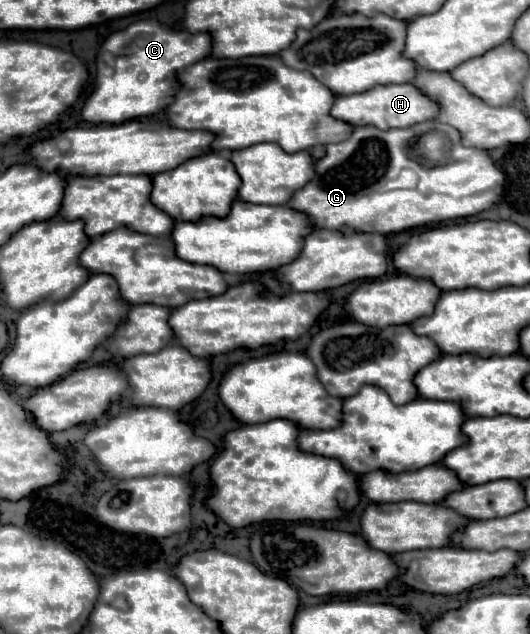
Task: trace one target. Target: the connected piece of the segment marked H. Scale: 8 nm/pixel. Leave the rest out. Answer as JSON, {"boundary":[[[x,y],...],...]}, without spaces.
{"boundary":[[[388,84],[388,86],[378,86],[378,88],[372,88],[370,92],[362,92],[354,96],[338,96],[334,100],[330,116],[350,126],[374,126],[374,128],[390,130],[390,128],[410,128],[414,124],[432,120],[436,112],[438,112],[436,104],[430,102],[412,84]]]}

